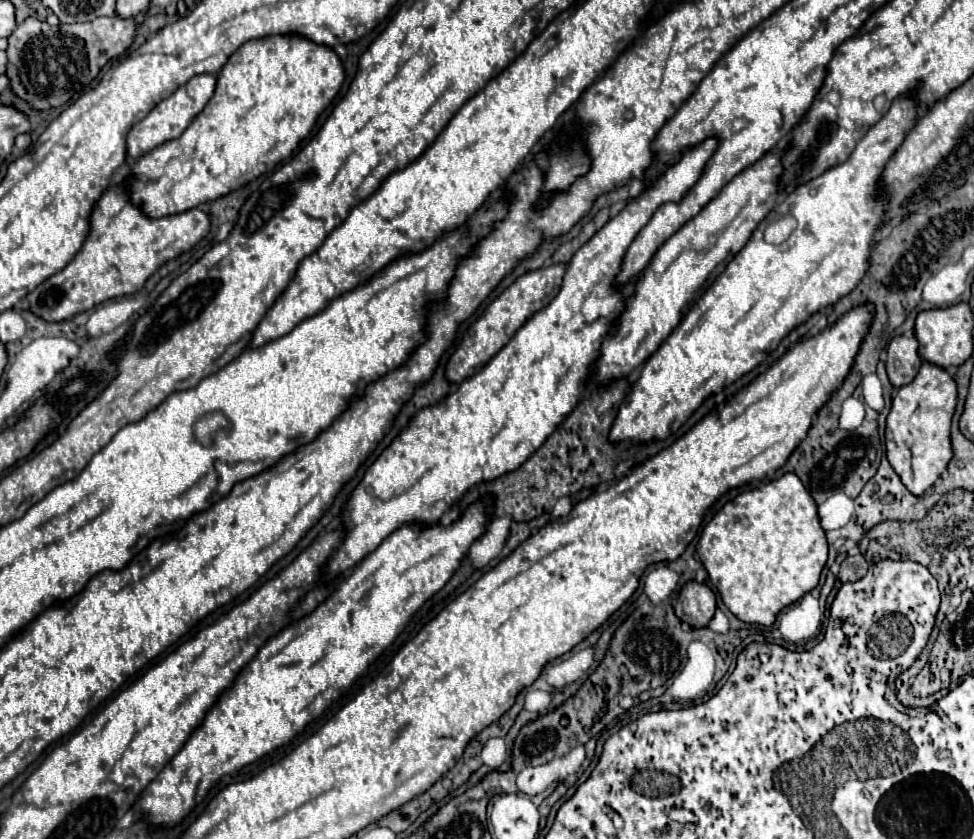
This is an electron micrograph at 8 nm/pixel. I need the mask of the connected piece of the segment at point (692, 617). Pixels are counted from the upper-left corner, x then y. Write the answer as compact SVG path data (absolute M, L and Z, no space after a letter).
M688 581L678 593L674 611L678 619L688 623L690 627L706 627L716 611L716 595L708 585Z

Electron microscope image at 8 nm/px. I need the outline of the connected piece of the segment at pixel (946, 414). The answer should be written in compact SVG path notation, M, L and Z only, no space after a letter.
M922 363L912 383L898 389L886 417L886 457L912 495L922 495L952 459L950 421L956 407L956 383L938 365Z

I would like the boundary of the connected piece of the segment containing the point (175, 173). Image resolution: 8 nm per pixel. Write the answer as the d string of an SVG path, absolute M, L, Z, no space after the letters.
M270 35L246 41L218 73L212 99L202 113L188 125L180 139L166 141L142 155L130 169L134 183L130 187L132 203L148 217L166 217L214 201L252 179L268 173L290 157L302 139L310 135L318 115L334 101L344 81L340 57L326 45L318 45L304 35Z

